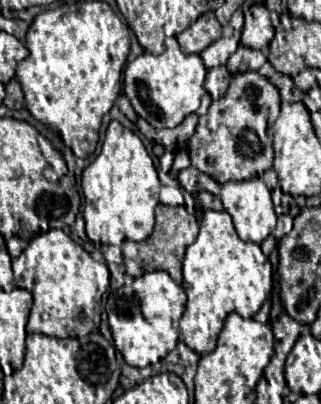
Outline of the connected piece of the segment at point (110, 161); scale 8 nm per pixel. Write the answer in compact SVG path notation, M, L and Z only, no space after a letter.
M110 122L106 130L106 138L102 144L102 152L98 158L86 166L82 173L82 190L84 194L83 211L86 220L86 234L94 244L108 246L108 244L122 244L124 240L142 242L154 230L154 208L159 204L160 180L154 168L152 158L148 156L142 140L120 122Z

